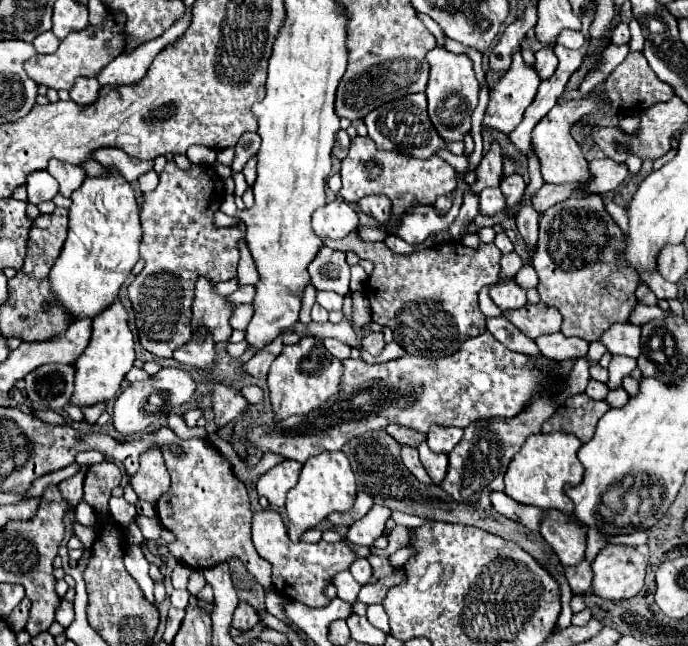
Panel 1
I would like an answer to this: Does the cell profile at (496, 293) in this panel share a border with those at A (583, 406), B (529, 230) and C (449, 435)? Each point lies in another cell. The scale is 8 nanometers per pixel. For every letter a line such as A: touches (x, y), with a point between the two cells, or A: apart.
A: apart
B: apart
C: apart

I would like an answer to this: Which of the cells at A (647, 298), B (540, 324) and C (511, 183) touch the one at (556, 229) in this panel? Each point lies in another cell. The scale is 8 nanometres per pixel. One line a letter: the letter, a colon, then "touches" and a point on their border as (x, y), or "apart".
A: touches (635, 293)
B: touches (557, 310)
C: apart

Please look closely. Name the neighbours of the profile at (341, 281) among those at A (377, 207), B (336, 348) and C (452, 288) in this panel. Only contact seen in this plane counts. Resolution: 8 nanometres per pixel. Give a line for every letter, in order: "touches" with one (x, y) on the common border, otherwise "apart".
A: apart
B: apart
C: touches (335, 249)

